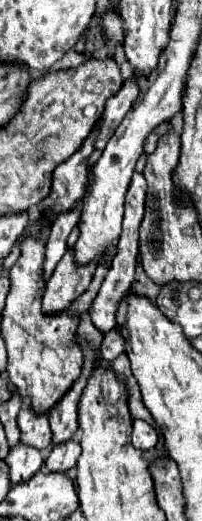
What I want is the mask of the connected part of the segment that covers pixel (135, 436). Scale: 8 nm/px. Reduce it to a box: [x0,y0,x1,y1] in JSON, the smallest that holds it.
[132,420,158,450]

